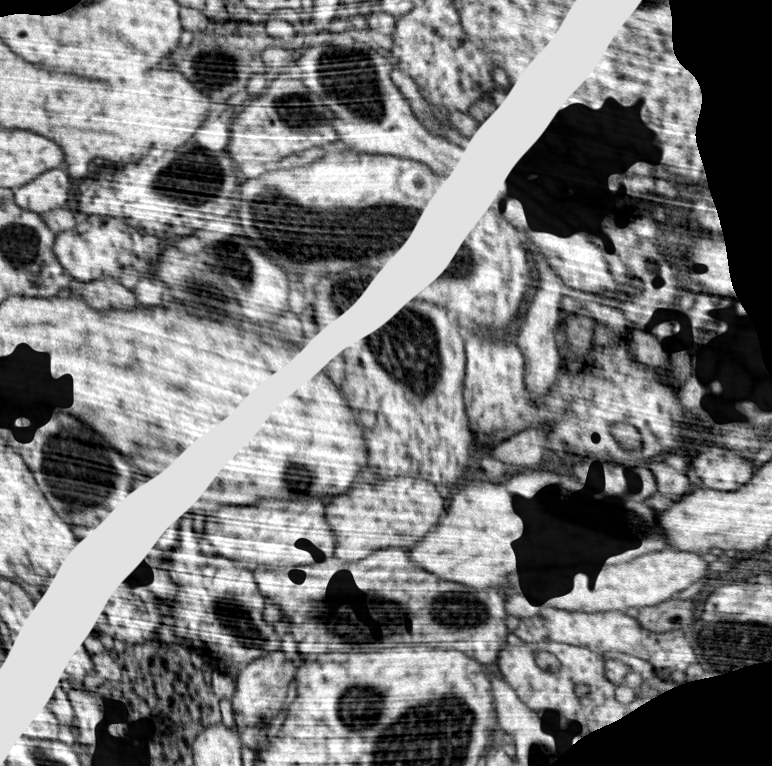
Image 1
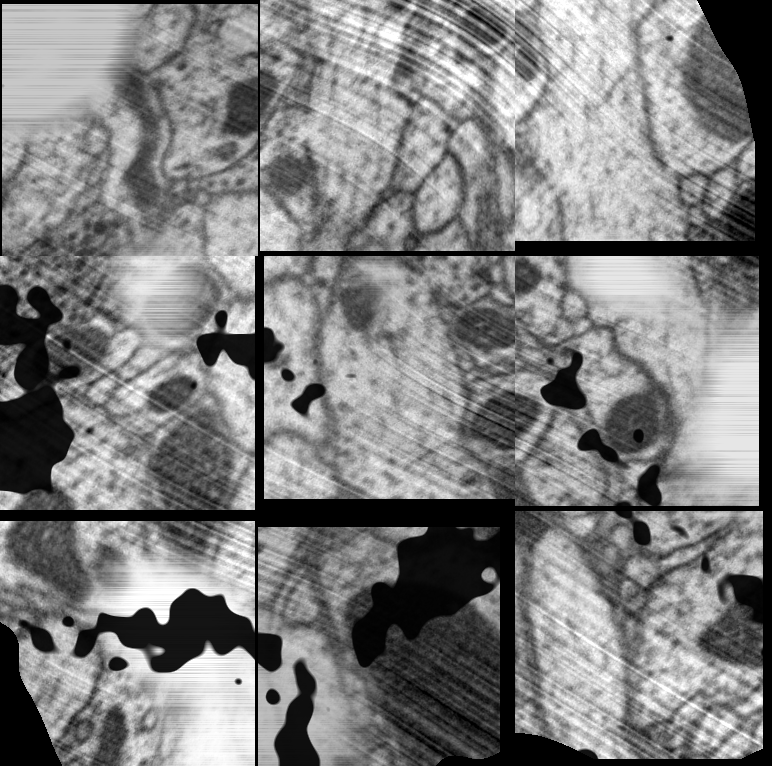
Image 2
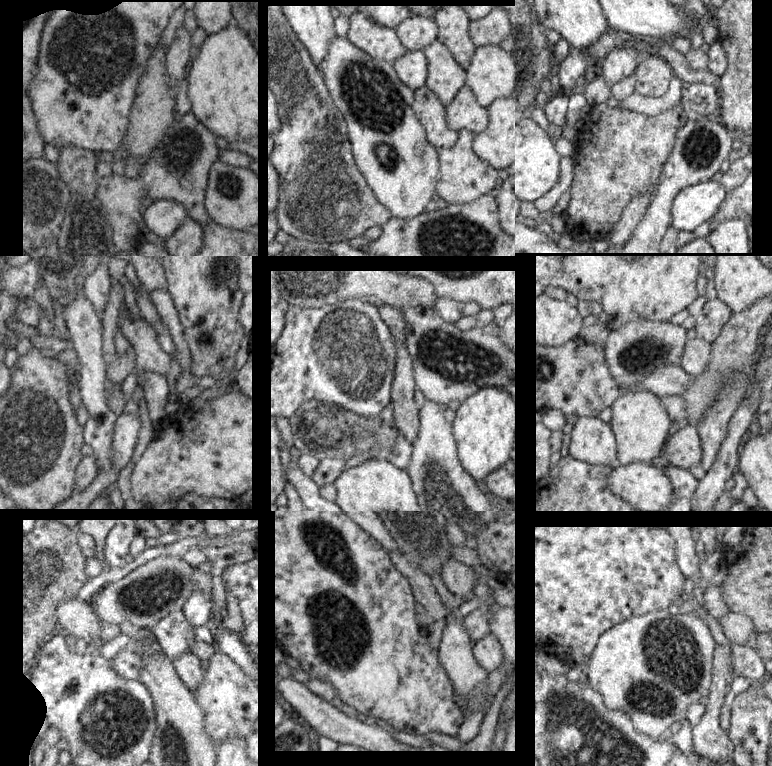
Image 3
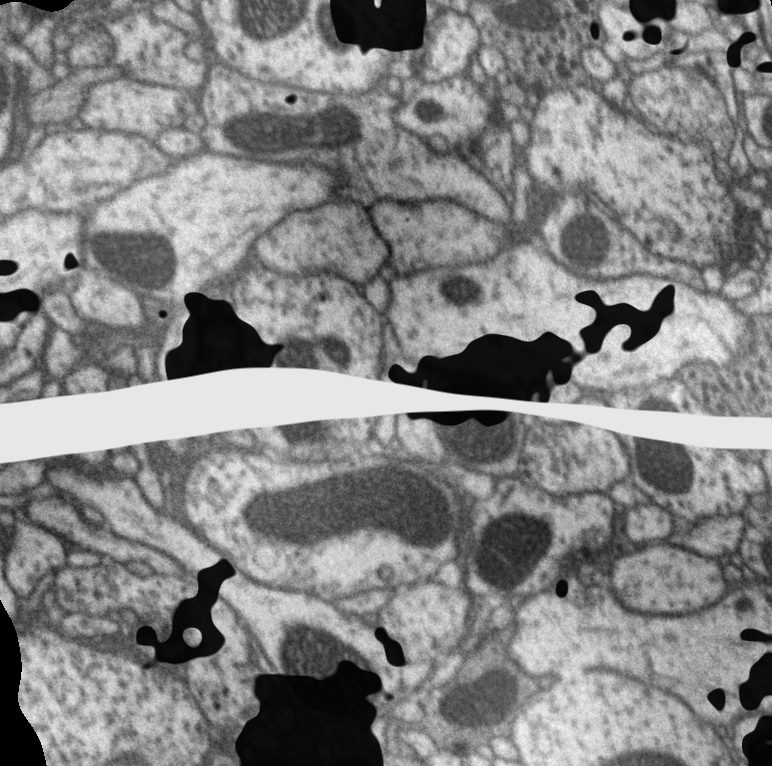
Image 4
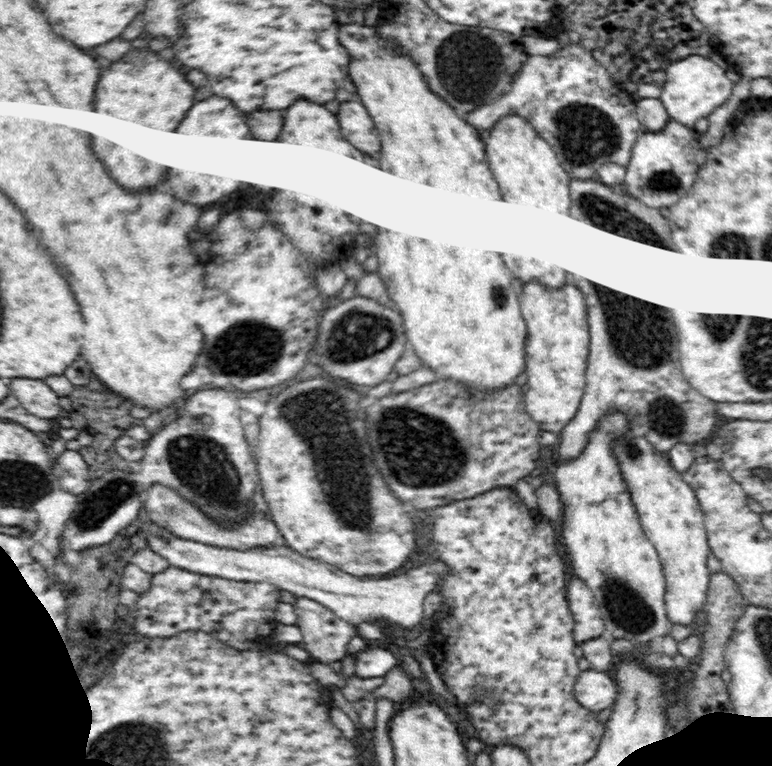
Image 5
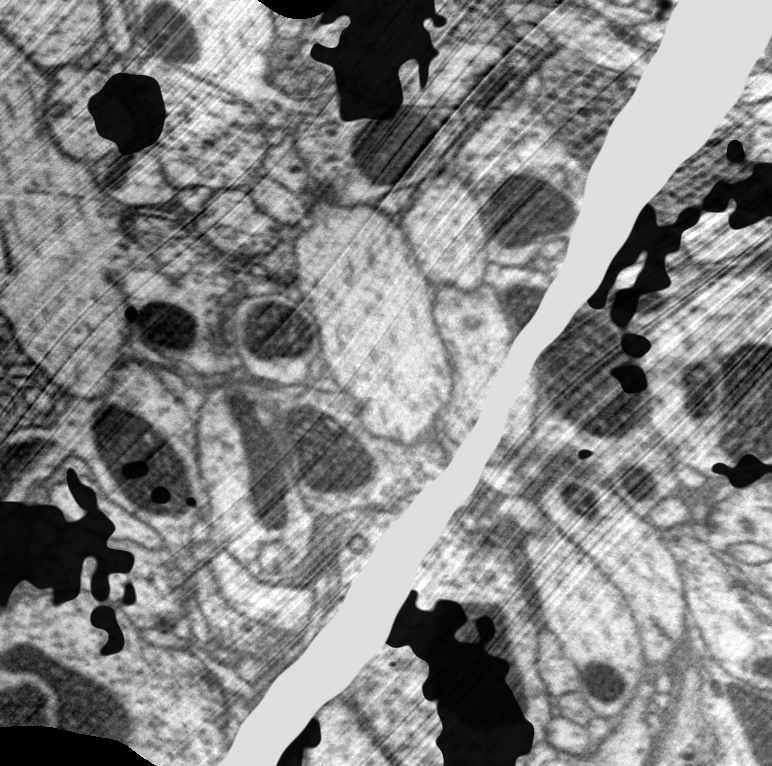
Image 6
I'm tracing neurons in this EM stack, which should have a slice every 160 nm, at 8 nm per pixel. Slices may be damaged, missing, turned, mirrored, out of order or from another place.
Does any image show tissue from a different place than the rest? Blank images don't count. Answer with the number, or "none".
3

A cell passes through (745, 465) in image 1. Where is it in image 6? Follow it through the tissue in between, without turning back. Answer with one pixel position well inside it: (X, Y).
(563, 735)

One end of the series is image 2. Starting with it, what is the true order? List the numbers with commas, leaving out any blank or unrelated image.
2, 6, 5, 1, 4

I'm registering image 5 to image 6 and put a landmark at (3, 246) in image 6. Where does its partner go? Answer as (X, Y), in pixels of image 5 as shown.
(63, 298)

